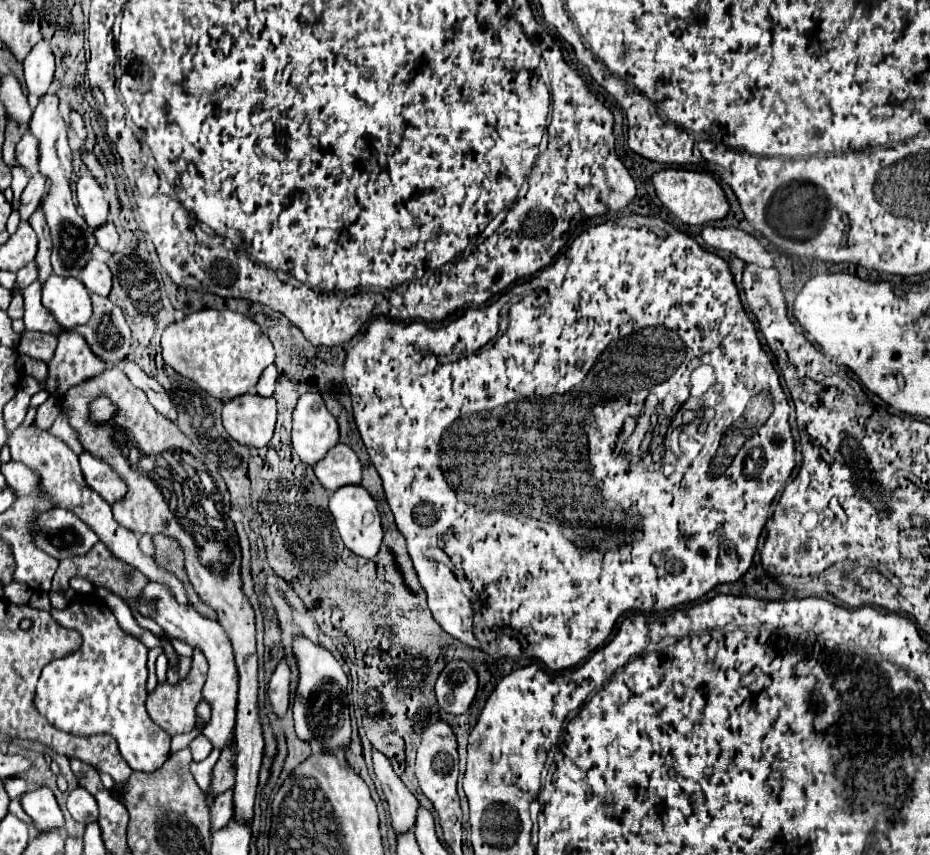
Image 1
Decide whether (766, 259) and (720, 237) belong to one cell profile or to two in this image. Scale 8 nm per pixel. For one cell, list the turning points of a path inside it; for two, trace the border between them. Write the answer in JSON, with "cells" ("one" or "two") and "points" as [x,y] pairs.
{"cells":"one","points":[[741,251]]}

